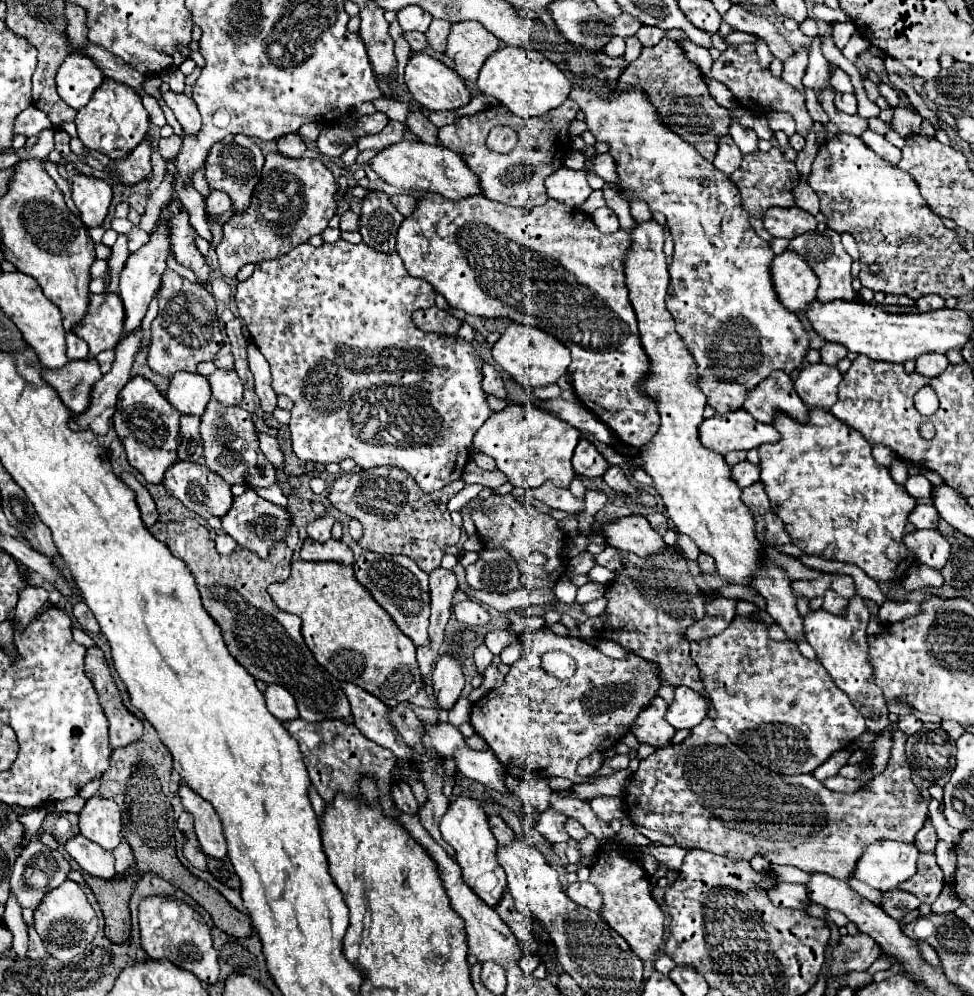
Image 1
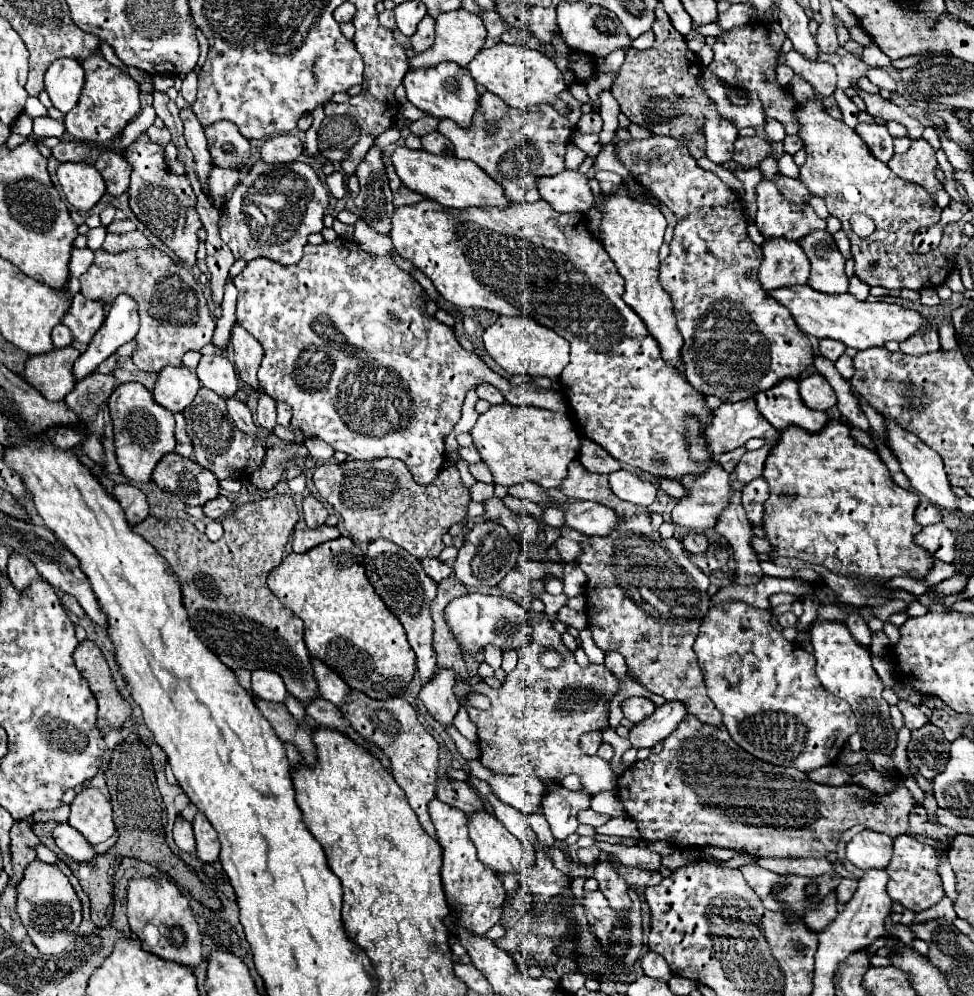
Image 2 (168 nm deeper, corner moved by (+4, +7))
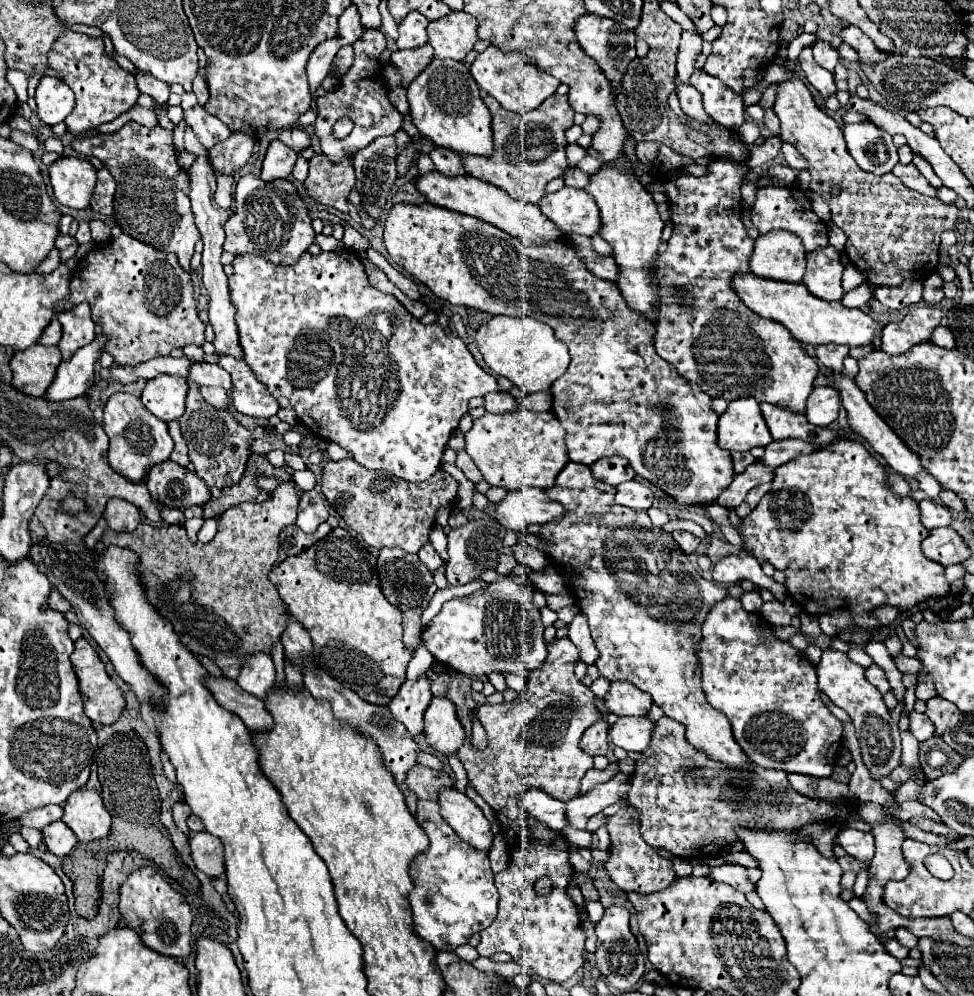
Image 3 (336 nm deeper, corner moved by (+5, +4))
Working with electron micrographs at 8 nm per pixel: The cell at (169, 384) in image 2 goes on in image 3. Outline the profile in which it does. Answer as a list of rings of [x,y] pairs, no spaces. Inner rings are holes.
[[[160,374],[148,380],[146,388],[142,390],[140,400],[154,416],[158,416],[164,422],[170,422],[184,414],[186,392],[188,392],[186,378]]]

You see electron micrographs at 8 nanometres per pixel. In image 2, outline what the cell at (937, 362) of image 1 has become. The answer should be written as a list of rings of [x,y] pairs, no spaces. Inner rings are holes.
[[[935,325],[921,327],[917,333],[913,333],[913,337],[909,337],[909,341],[903,341],[899,349],[907,355],[925,355],[937,351],[939,349],[937,327]]]

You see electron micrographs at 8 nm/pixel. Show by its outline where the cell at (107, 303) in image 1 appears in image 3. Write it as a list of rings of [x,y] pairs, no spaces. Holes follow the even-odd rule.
[[[84,302],[84,304],[76,304],[68,312],[58,312],[56,318],[62,324],[62,340],[60,340],[58,348],[62,350],[62,358],[70,360],[78,348],[90,344],[96,336],[92,312],[90,312],[88,304]]]

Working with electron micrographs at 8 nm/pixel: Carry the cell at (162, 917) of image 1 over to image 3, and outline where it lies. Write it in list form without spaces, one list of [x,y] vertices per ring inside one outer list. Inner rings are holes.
[[[152,866],[140,868],[138,872],[132,872],[128,876],[128,880],[120,888],[120,906],[118,908],[120,908],[120,914],[122,914],[124,922],[128,924],[128,928],[136,930],[136,934],[148,948],[152,948],[164,956],[178,958],[178,960],[186,958],[192,952],[190,906],[188,906],[186,898],[182,894],[178,894],[156,868],[152,868]]]

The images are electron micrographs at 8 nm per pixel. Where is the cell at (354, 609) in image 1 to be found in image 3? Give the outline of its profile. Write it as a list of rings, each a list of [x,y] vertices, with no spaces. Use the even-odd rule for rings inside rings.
[[[334,528],[312,548],[276,564],[268,578],[276,586],[282,600],[288,604],[290,614],[308,630],[314,644],[314,660],[328,676],[340,680],[340,684],[354,690],[362,700],[370,704],[388,704],[398,694],[406,678],[406,666],[412,654],[402,644],[400,610],[392,606],[380,592],[376,556],[368,546],[362,546],[346,530]]]

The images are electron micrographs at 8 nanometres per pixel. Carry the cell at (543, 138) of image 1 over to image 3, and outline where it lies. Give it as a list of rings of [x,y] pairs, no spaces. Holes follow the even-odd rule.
[[[486,96],[486,106],[492,112],[492,132],[494,132],[494,154],[492,156],[462,156],[464,170],[484,182],[490,182],[506,190],[512,198],[538,204],[546,194],[546,184],[560,176],[568,168],[564,154],[566,138],[564,132],[574,124],[574,110],[566,96],[552,96],[540,104],[540,108],[518,114],[508,112],[492,96]]]

